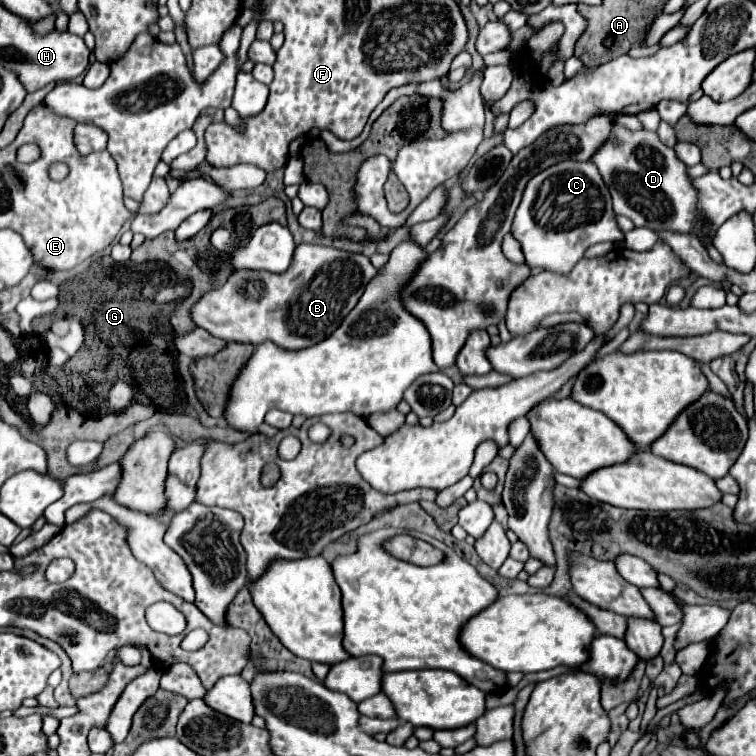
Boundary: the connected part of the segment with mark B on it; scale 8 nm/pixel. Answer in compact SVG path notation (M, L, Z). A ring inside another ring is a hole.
M301 243L295 247L293 261L287 271L275 275L269 271L233 271L227 283L219 289L213 289L205 293L193 307L191 307L191 319L195 325L203 327L217 339L225 341L237 341L237 343L263 343L273 341L283 349L295 351L303 347L311 347L325 337L329 337L341 321L349 315L349 311L359 303L367 283L377 275L377 269L371 265L369 257L363 253L351 253L343 251L331 245L313 245L313 243Z

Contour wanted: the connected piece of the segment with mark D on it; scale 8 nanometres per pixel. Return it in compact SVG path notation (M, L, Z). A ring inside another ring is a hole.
M613 121L611 137L591 155L591 163L599 169L611 197L613 197L613 209L617 215L629 217L635 227L649 227L653 231L679 231L689 233L691 231L691 219L695 219L695 191L691 191L691 179L687 177L687 167L675 157L675 151L667 145L663 145L657 137L657 133L639 129L631 131L619 123Z

